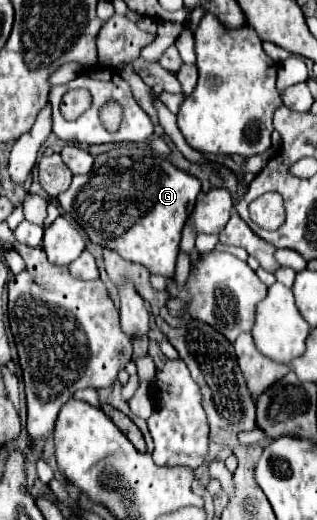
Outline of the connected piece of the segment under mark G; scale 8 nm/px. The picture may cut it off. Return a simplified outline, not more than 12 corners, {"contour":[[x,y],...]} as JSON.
{"contour":[[136,145],[58,195],[92,243],[172,279],[200,181]]}

